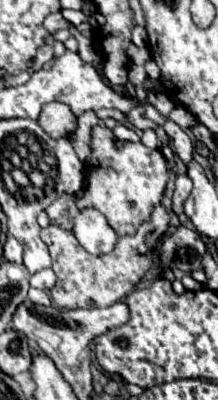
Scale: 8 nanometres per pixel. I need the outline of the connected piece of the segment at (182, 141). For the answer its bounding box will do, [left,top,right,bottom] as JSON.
[163,120,193,164]

